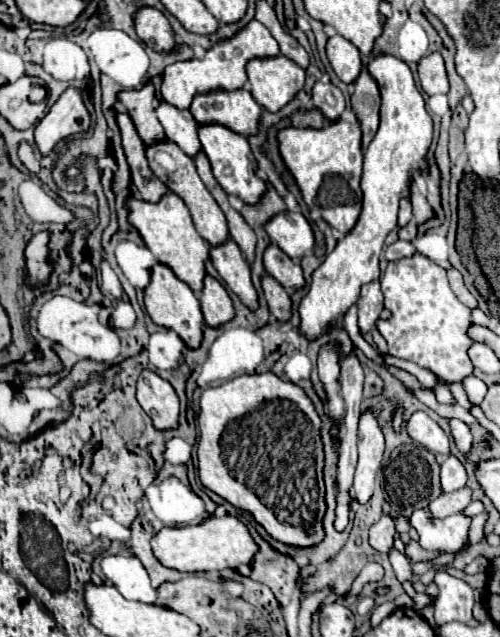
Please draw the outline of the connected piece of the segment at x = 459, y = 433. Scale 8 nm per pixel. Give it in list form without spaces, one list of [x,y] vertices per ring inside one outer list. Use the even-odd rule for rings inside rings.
[[[448,418],[446,420],[448,426],[450,426],[450,434],[454,438],[454,444],[456,448],[464,454],[464,456],[470,456],[470,452],[474,450],[474,444],[472,444],[472,432],[470,432],[470,426],[458,418]]]

